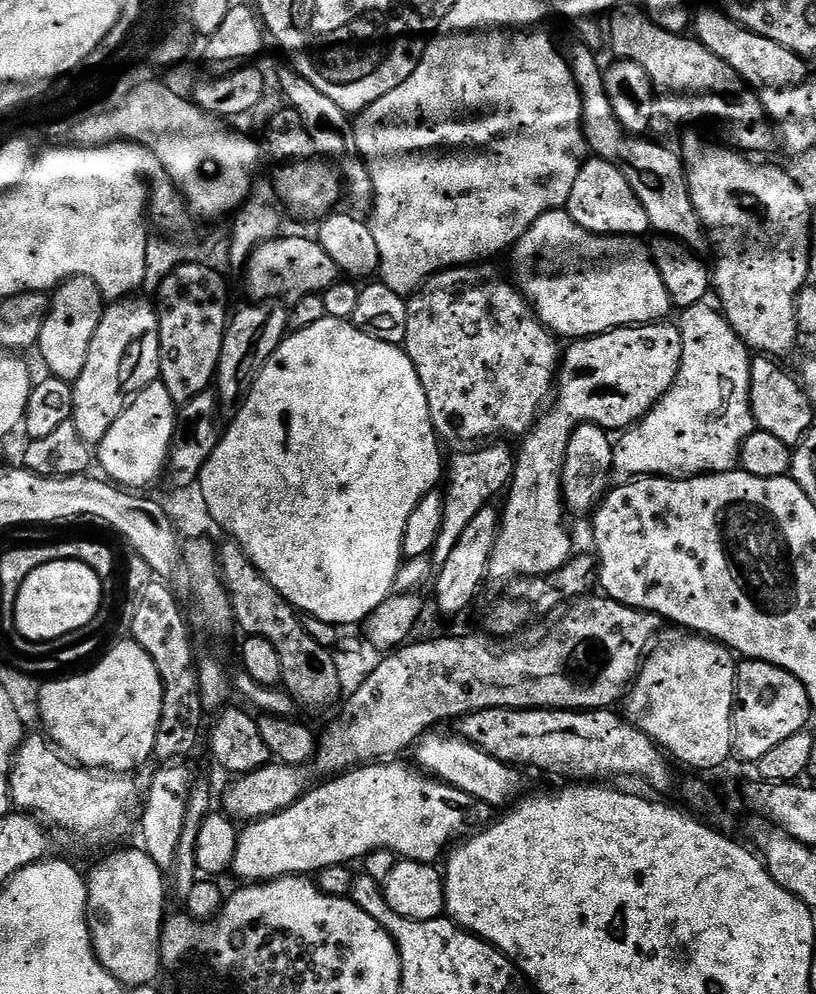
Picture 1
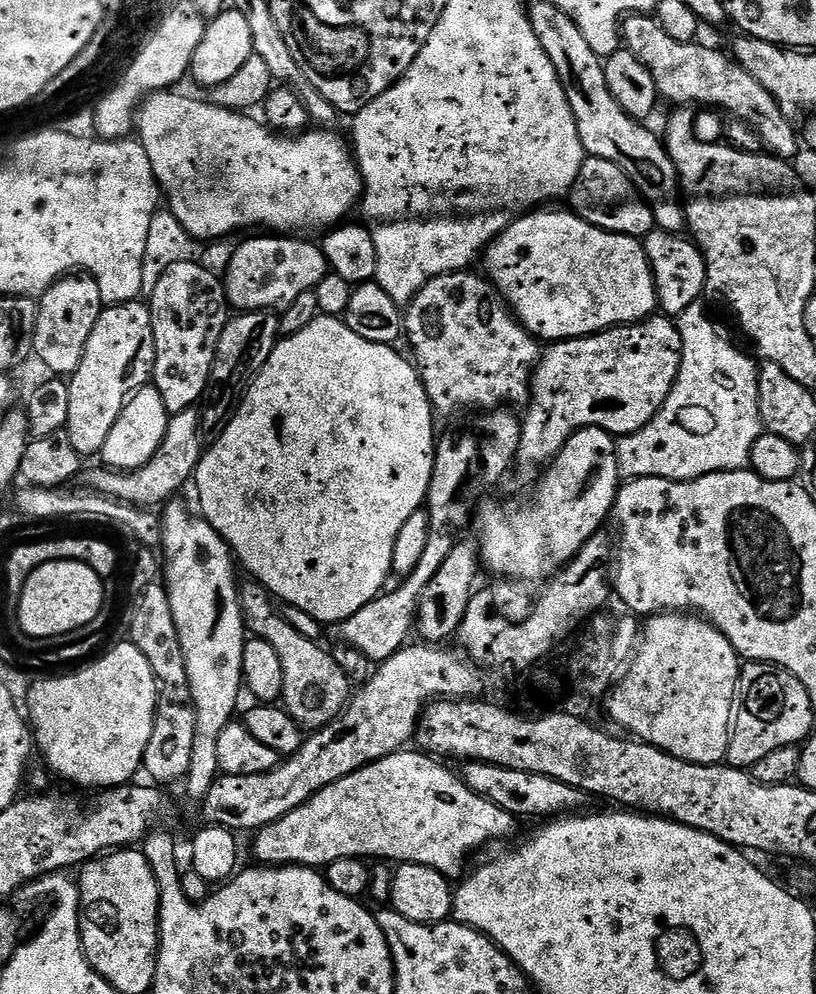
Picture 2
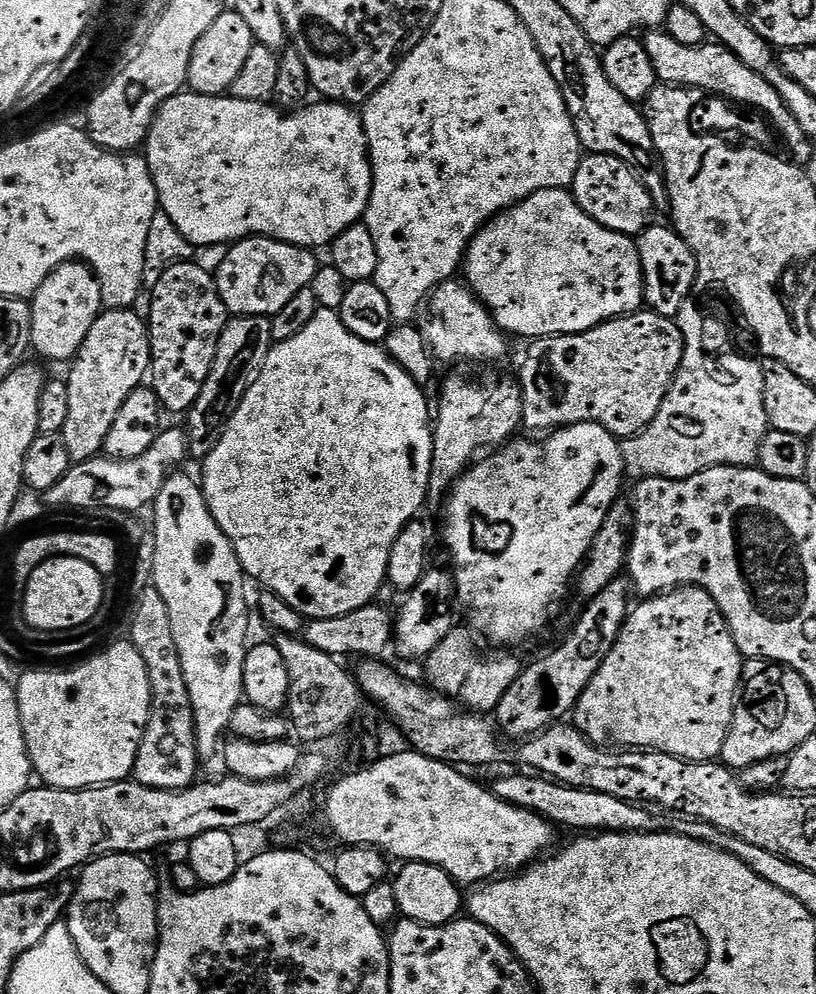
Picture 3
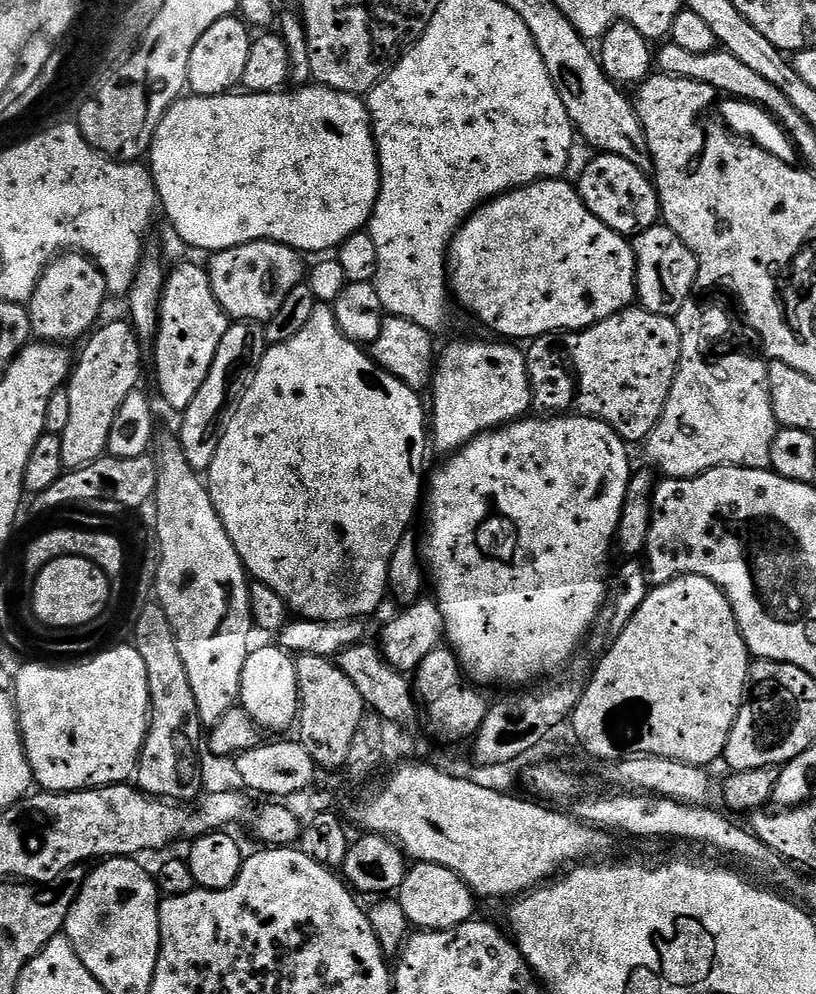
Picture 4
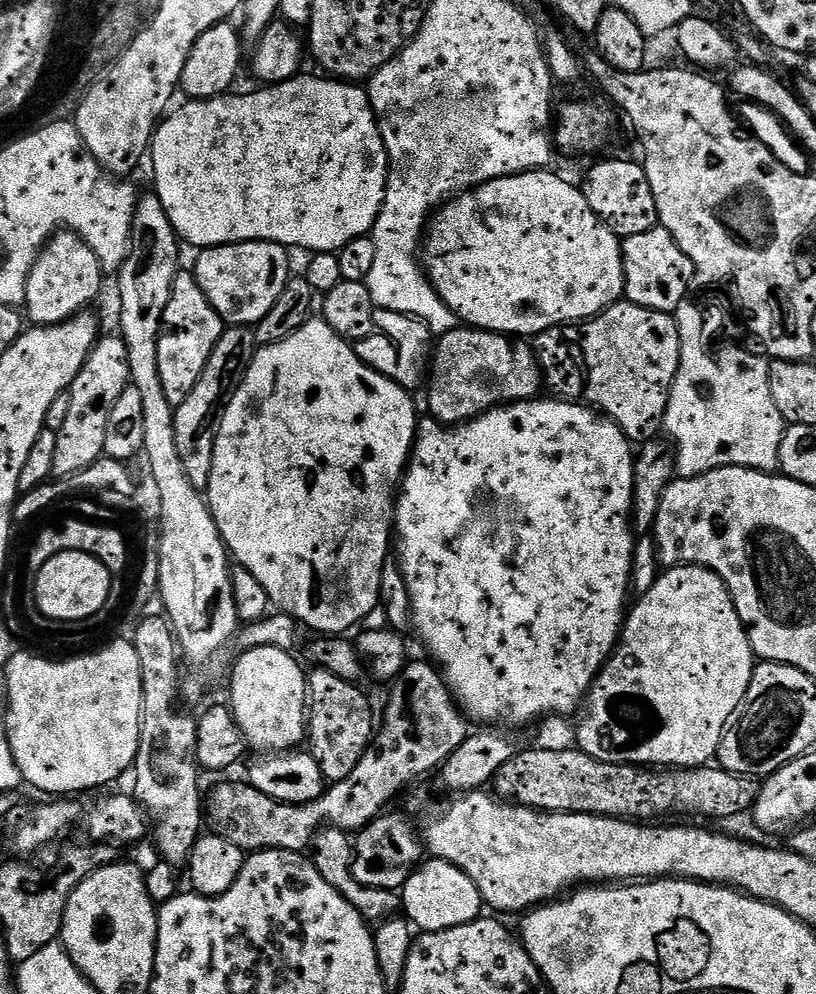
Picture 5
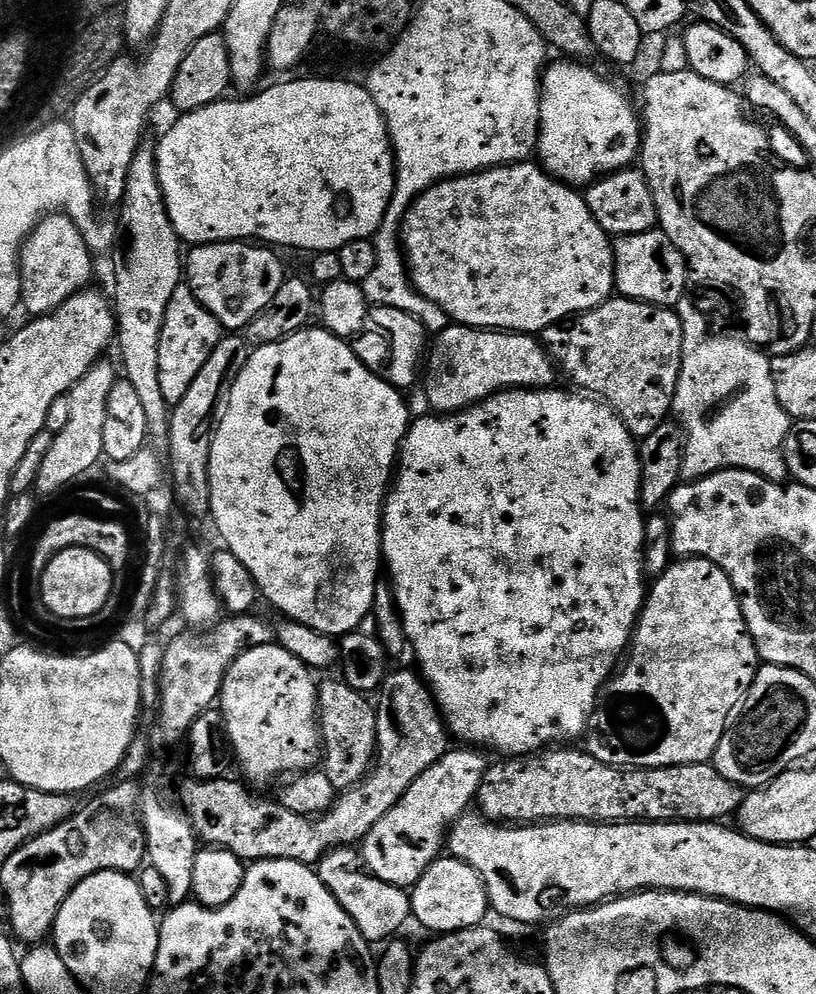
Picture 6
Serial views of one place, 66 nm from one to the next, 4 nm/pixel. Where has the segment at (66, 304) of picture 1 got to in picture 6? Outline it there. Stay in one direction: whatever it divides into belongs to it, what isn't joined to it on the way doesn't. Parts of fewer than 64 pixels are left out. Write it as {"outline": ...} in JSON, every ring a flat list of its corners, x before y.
{"outline":[[48,214,32,229,20,249,20,304,35,318,53,312,66,298,89,287,93,253,72,219,63,214]]}

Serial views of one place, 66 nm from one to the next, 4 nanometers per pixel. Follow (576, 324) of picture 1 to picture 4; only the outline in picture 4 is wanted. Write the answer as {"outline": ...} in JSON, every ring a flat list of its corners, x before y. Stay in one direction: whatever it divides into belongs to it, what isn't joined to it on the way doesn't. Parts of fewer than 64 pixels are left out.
{"outline":[[557,178,554,180,539,180,537,184,527,184,525,188,514,188,511,192,504,193,503,196,497,196,494,200,489,200,488,203,480,205,471,216,468,217,468,220,462,227,460,231,457,232,456,237,452,239,452,246,448,249,448,274,450,277,450,292,454,297,455,303,456,300,465,308,468,312,473,312,482,323,485,324,488,328,493,328,497,332,497,337,507,338,512,342,531,342,536,339,538,336,551,336,553,334,563,334,566,332,579,332,581,328,589,328,594,326,598,322,602,322,606,318,610,318,614,314,624,311,625,308,633,307,634,301,636,300,636,255,632,249,629,237,619,236,614,230,610,230,610,226,606,226,598,218,594,218,594,214,590,214,590,210,582,202,579,191,575,187,572,188,567,184,567,179]]}

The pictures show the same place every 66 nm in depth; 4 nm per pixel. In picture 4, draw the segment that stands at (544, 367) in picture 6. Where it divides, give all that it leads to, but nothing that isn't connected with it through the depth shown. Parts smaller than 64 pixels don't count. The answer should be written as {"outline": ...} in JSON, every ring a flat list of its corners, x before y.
{"outline":[[460,340,457,344,452,344,444,353,439,353,438,359,434,364,434,371,430,381,430,391,434,398,434,410,430,415,430,444,433,449,436,448,443,454,451,454,458,449,464,447,465,444,469,444,476,436,481,436,484,432,491,432,493,428,499,428,501,426,507,426,514,420,527,417,529,415,528,408,533,407,532,403,532,380,528,376,528,358,523,351,520,352,515,343,512,342,496,342,500,344,491,344,488,340]]}

